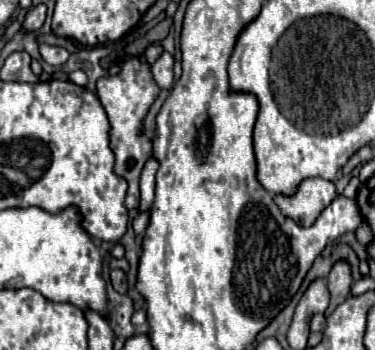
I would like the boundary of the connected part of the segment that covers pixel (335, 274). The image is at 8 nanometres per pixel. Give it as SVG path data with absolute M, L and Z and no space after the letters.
M336 263L334 269L328 275L328 291L330 291L330 305L326 309L326 317L350 297L350 285L352 285L352 275L350 275L350 265L348 263Z

